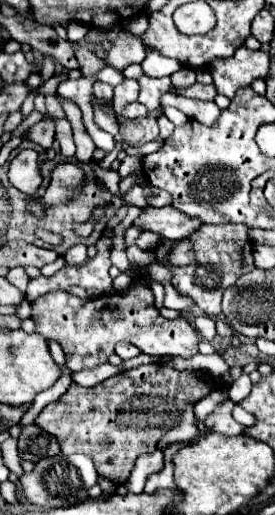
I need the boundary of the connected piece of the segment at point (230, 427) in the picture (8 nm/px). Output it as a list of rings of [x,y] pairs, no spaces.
[[[223,401],[205,421],[207,429],[211,431],[217,431],[217,433],[223,433],[223,435],[239,435],[243,433],[245,425],[237,423],[233,417],[231,417],[231,401]]]

